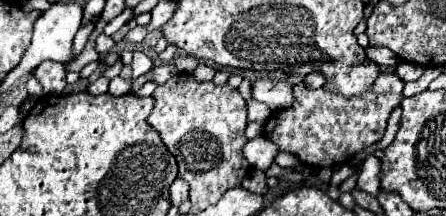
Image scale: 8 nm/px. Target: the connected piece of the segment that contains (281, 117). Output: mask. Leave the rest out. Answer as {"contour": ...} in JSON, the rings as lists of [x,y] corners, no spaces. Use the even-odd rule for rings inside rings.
{"contour":[[[380,71],[374,85],[366,93],[354,95],[354,97],[344,97],[344,95],[330,93],[324,89],[308,89],[306,83],[302,81],[292,87],[292,95],[294,95],[294,103],[288,109],[276,111],[268,117],[268,121],[264,123],[264,137],[268,137],[272,143],[276,143],[280,151],[288,151],[288,153],[296,155],[308,167],[332,167],[332,165],[340,167],[342,163],[348,161],[350,155],[354,155],[356,151],[368,149],[370,145],[374,145],[382,139],[382,135],[386,131],[386,121],[388,121],[392,109],[400,105],[402,79],[396,73]]]}

